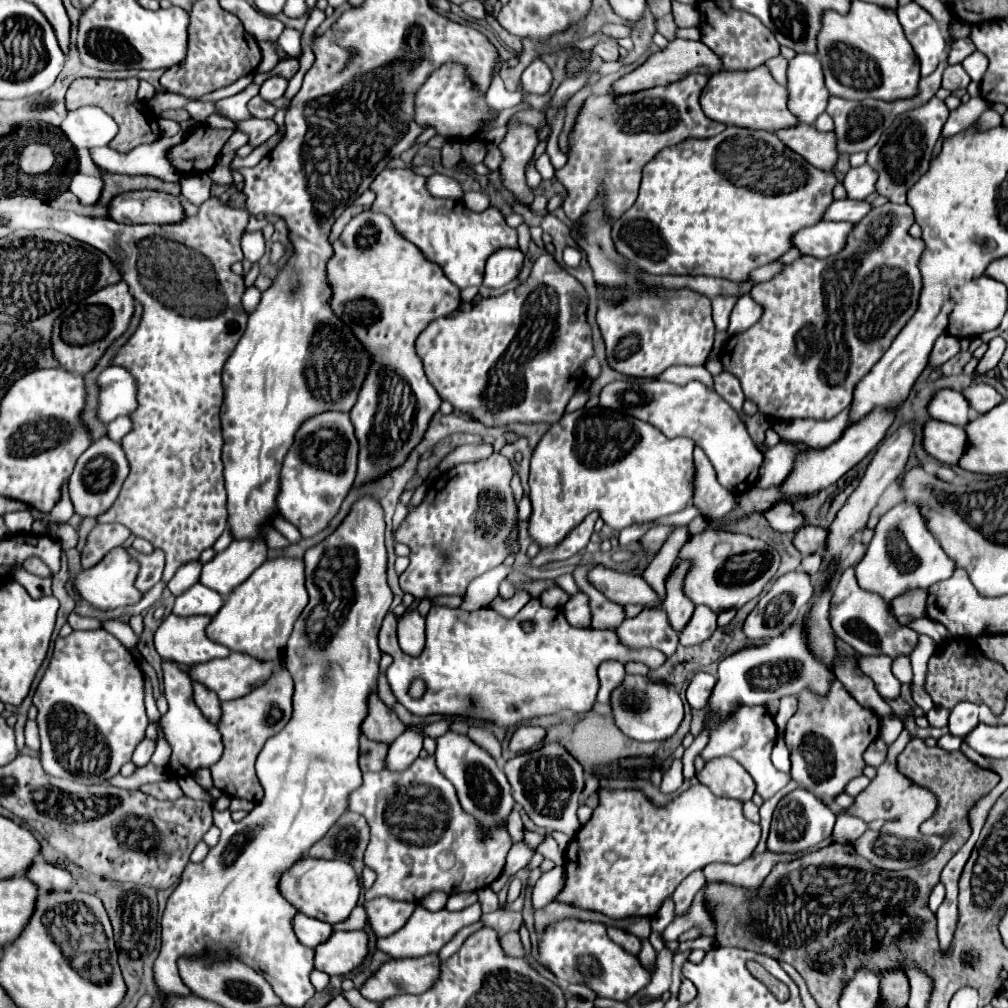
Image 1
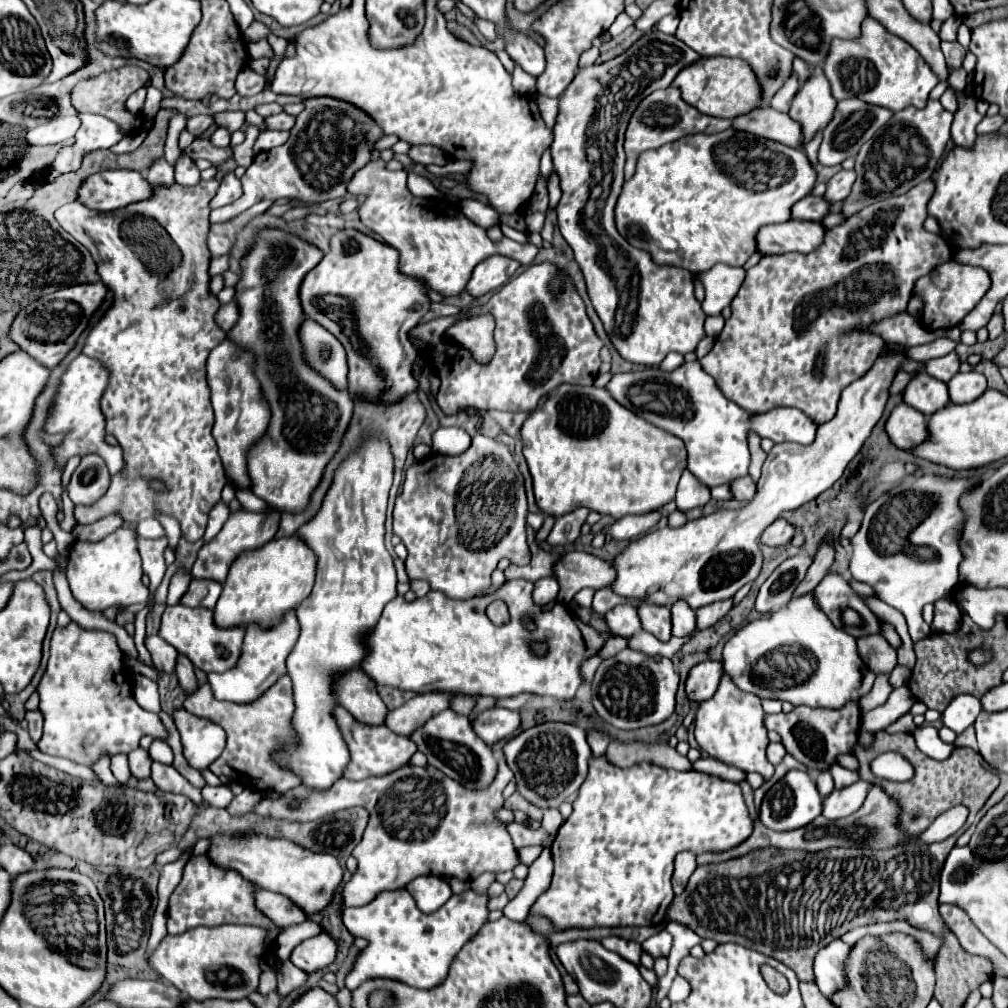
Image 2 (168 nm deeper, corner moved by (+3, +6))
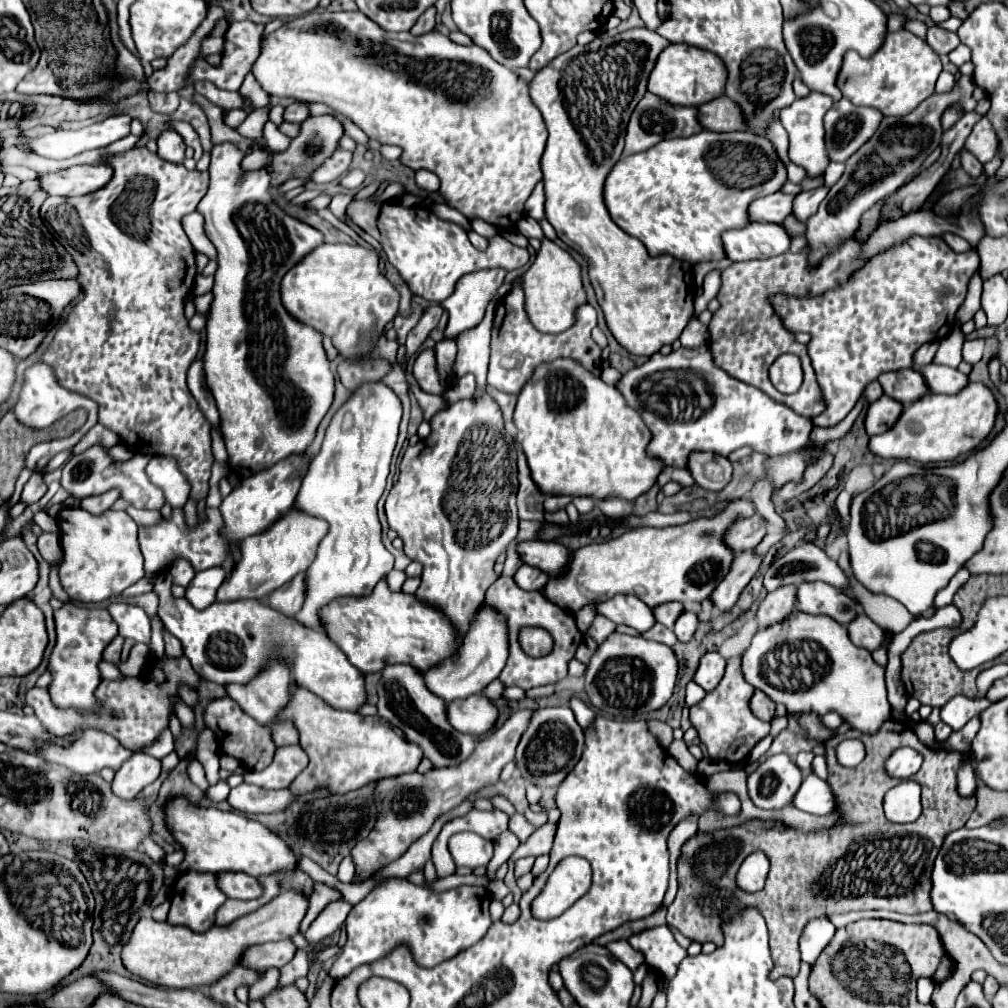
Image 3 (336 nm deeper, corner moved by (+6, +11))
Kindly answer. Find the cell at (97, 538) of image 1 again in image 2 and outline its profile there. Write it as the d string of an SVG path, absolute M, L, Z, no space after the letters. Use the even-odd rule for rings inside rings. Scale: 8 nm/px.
M107 514L103 516L101 520L93 522L93 524L87 524L87 526L75 526L73 530L73 536L77 540L101 540L105 538L107 534L111 534L113 530L117 530L119 526L123 524L123 518L119 514Z

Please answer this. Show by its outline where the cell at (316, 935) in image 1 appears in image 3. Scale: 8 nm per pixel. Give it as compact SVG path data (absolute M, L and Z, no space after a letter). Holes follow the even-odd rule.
M220 873L218 887L232 899L258 899L262 897L262 885L258 879L246 873Z

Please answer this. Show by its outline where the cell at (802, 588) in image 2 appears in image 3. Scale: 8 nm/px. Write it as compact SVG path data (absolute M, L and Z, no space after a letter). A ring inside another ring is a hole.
M784 585L768 593L756 613L760 627L768 627L774 621L782 621L784 617L788 617L796 609L796 593L798 593L796 585Z

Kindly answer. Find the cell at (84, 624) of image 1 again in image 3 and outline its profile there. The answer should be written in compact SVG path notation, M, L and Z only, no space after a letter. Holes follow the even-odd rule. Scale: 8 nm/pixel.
M42 533L38 537L38 549L40 549L40 555L52 567L60 567L60 563L62 563L62 549L60 549L58 533Z

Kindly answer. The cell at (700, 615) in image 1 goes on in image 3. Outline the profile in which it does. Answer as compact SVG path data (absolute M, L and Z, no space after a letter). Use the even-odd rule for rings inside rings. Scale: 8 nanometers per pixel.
M752 551L738 553L734 557L730 573L722 579L722 583L714 589L710 595L710 601L718 611L728 611L736 605L742 589L750 583L750 579L756 575L758 567L762 563L762 557L756 557Z

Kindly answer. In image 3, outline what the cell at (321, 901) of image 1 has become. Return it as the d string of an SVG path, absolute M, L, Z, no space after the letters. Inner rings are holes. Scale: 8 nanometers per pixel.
M174 799L168 807L168 827L176 841L186 849L186 857L180 863L182 871L242 871L250 877L292 873L298 869L296 853L262 823L246 819L240 813L226 813L218 809L202 809L190 805L186 799Z

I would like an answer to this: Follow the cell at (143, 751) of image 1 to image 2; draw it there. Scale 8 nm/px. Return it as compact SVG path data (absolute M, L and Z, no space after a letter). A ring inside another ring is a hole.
M137 748L127 754L129 756L129 770L137 780L147 780L151 776L151 756L147 750Z

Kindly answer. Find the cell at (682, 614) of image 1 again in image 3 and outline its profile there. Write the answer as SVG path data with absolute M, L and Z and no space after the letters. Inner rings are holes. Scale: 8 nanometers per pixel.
M684 609L684 613L680 613L678 621L674 623L674 633L676 633L678 641L686 643L686 641L690 641L690 637L694 635L696 627L698 627L696 615L694 615L692 611L686 611L686 609Z

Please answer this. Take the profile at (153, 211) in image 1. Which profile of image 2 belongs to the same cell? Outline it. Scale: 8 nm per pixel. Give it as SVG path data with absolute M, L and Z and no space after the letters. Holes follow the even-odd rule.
M103 170L85 178L77 200L93 210L117 210L151 194L151 184L135 170Z

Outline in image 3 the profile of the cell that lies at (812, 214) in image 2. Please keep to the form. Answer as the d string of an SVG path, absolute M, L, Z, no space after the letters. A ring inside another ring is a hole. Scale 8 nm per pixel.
M772 193L762 197L750 205L750 221L782 223L788 215L792 215L792 201L794 195L786 193Z

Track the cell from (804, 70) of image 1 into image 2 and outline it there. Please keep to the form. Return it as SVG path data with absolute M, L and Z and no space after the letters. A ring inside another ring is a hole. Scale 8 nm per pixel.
M813 70L813 76L799 88L791 102L789 116L801 126L801 146L829 124L833 118L837 100L831 94L831 86L823 76L823 70Z

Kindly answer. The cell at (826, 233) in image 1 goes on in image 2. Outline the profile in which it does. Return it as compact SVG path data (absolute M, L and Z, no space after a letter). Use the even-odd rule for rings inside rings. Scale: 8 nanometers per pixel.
M787 220L781 224L763 226L755 234L755 252L761 256L775 256L787 252L811 252L821 244L825 230L819 222Z

